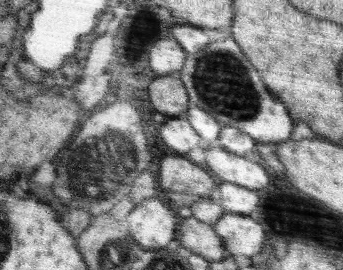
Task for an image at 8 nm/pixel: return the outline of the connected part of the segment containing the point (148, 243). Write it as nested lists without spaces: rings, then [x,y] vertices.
[[[160,196],[148,198],[142,201],[127,214],[124,221],[128,224],[129,235],[136,240],[136,243],[146,251],[156,251],[168,246],[168,242],[174,238],[176,232],[176,224],[178,224],[178,216],[168,210],[162,202]]]

